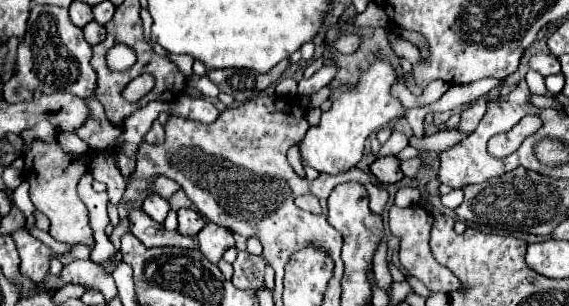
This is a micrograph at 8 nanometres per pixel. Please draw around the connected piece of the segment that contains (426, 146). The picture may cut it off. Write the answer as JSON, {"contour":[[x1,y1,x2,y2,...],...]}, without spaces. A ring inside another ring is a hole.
{"contour":[[440,131,422,139,412,136,409,139,409,144,418,150,426,150,440,154,442,151,458,144,464,138,466,138,466,135,460,131]]}

